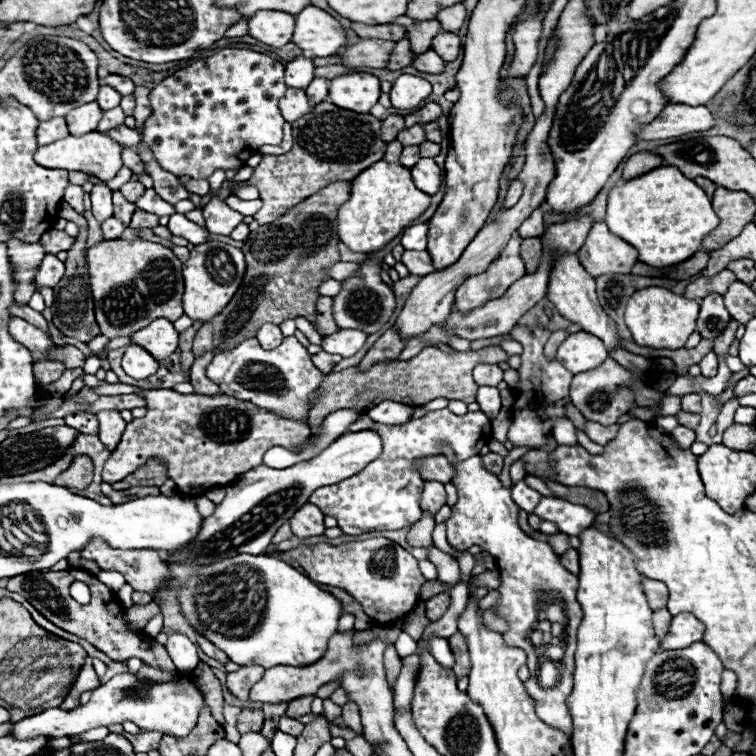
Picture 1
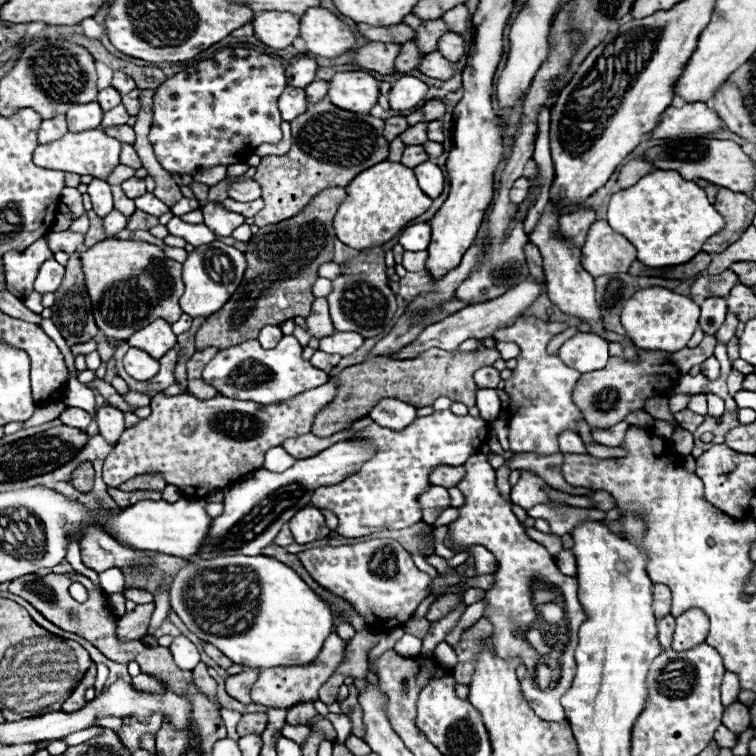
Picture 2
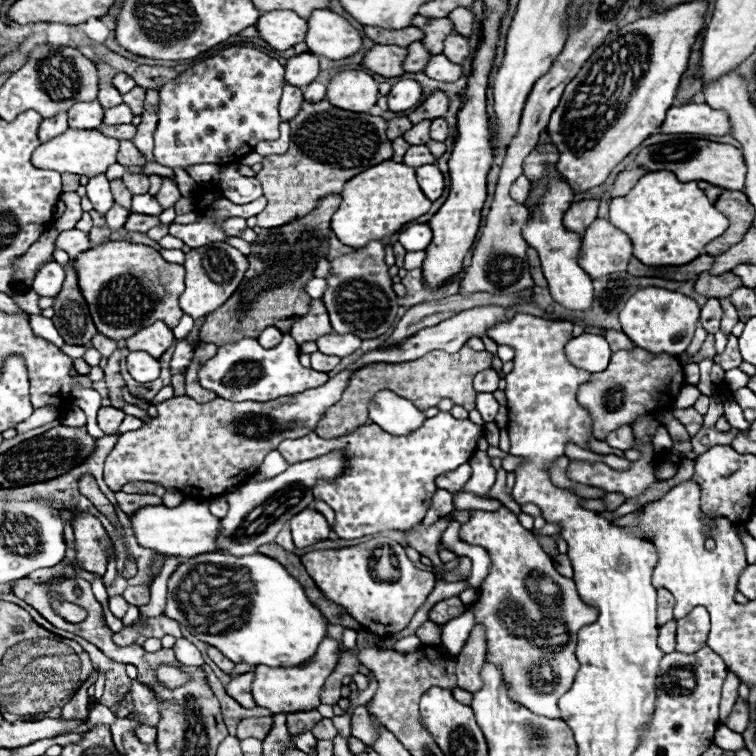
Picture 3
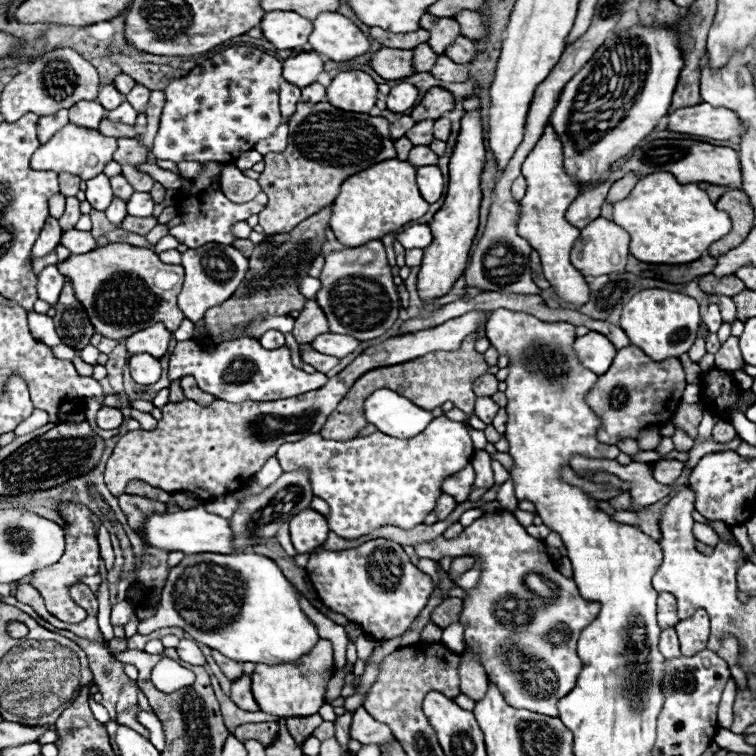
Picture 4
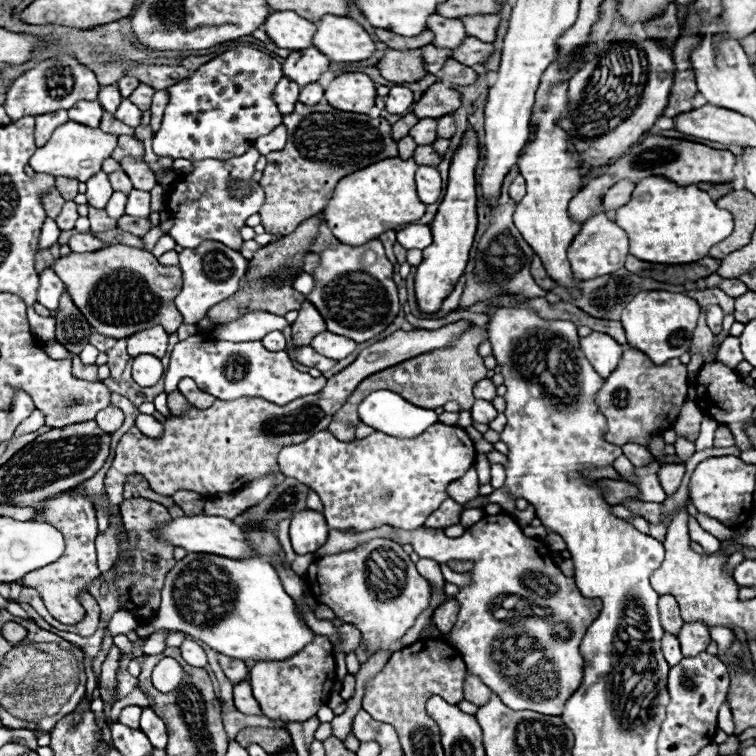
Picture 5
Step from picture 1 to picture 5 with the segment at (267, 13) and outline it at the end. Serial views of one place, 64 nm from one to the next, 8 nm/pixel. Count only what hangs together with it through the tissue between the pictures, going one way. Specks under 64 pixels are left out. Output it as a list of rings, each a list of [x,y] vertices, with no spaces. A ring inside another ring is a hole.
[[[272,12],[264,22],[264,30],[278,48],[304,50],[312,46],[312,36],[316,34],[316,24],[300,18],[296,12]]]

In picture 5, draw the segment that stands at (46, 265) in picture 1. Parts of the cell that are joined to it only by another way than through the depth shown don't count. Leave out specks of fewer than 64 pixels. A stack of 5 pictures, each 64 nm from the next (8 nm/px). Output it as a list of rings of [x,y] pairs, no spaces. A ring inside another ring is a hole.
[[[46,268],[40,274],[40,288],[38,288],[38,302],[46,306],[50,312],[56,312],[58,300],[64,294],[62,280],[52,272],[52,268]]]

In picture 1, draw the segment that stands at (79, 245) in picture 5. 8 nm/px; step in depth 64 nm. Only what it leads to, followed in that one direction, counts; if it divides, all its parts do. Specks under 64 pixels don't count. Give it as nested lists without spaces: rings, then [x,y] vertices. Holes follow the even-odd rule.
[[[52,228],[52,230],[48,230],[48,232],[40,238],[40,244],[44,246],[44,250],[46,250],[48,254],[58,254],[60,250],[72,248],[74,240],[76,240],[76,238],[74,238],[74,236],[68,236],[64,230]]]

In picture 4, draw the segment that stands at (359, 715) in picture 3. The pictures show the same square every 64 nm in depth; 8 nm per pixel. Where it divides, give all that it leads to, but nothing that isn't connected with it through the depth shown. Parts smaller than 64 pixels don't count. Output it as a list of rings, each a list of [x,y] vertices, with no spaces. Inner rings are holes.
[[[362,706],[354,712],[350,736],[362,744],[382,744],[382,746],[396,740],[392,730],[386,724],[376,722]]]

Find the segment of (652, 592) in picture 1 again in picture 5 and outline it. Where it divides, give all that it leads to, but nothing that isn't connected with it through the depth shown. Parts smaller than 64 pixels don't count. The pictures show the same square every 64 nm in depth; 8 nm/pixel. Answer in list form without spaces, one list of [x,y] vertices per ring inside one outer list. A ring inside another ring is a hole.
[[[670,594],[660,596],[658,608],[660,608],[662,628],[664,628],[666,632],[672,632],[674,636],[678,636],[678,634],[680,634],[680,628],[682,628],[682,624],[684,624],[684,620],[680,618],[680,610],[678,610],[676,600],[674,600]]]

